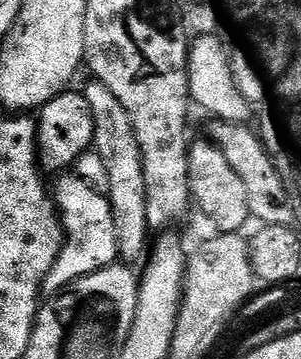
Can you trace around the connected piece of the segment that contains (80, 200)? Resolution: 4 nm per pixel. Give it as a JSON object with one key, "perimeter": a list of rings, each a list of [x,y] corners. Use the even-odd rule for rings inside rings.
{"perimeter":[[[65,172],[58,175],[54,179],[55,186],[52,185],[51,188],[64,238],[60,253],[52,263],[51,270],[45,275],[44,283],[55,284],[57,288],[62,288],[79,277],[85,277],[89,273],[109,267],[116,263],[119,256],[117,231],[108,197],[71,173]]]}

